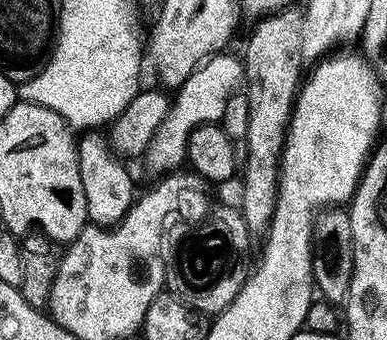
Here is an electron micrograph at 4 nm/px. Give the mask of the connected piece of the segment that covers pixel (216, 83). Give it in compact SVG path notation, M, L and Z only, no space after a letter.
M221 52L204 62L199 69L188 77L177 89L176 98L173 97L169 105L166 120L162 122L162 127L154 136L154 140L148 145L148 153L145 154L145 161L149 164L158 164L160 166L170 166L166 168L181 167L187 159L189 136L199 126L213 125L219 123L225 114L226 103L232 98L232 95L243 85L245 79L245 65L238 57L230 56L231 53Z

